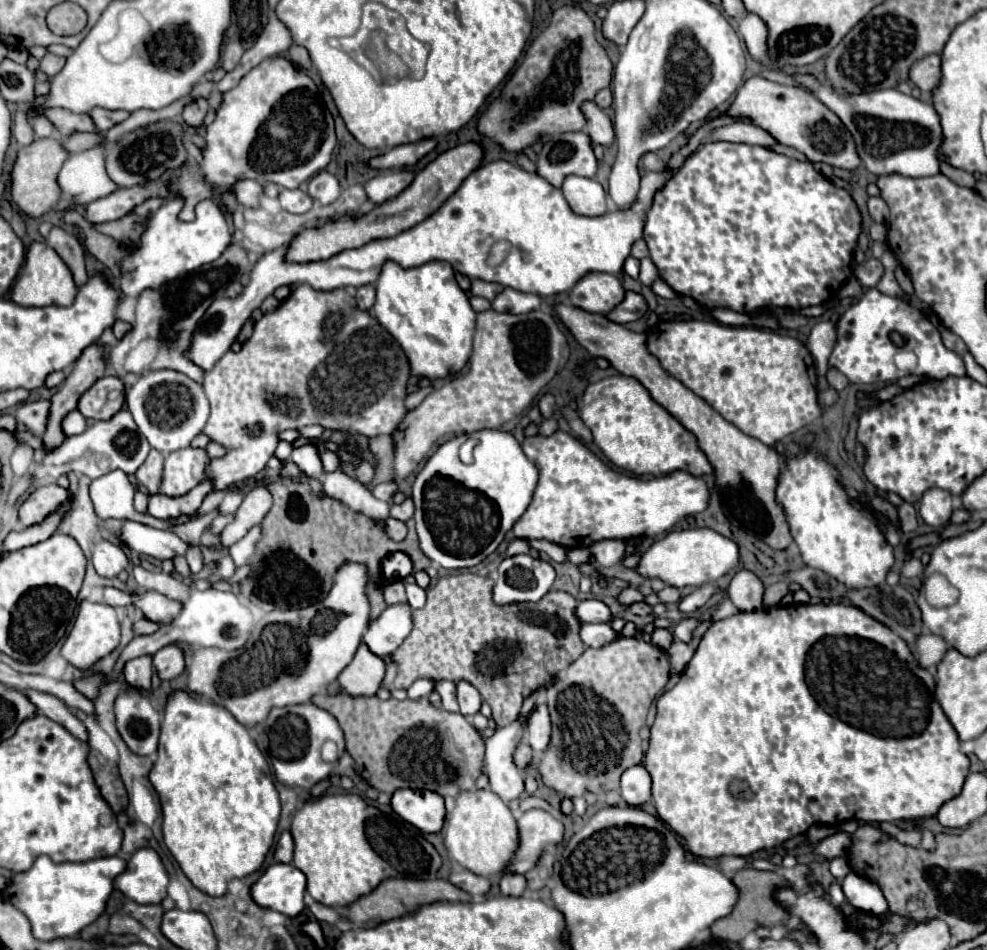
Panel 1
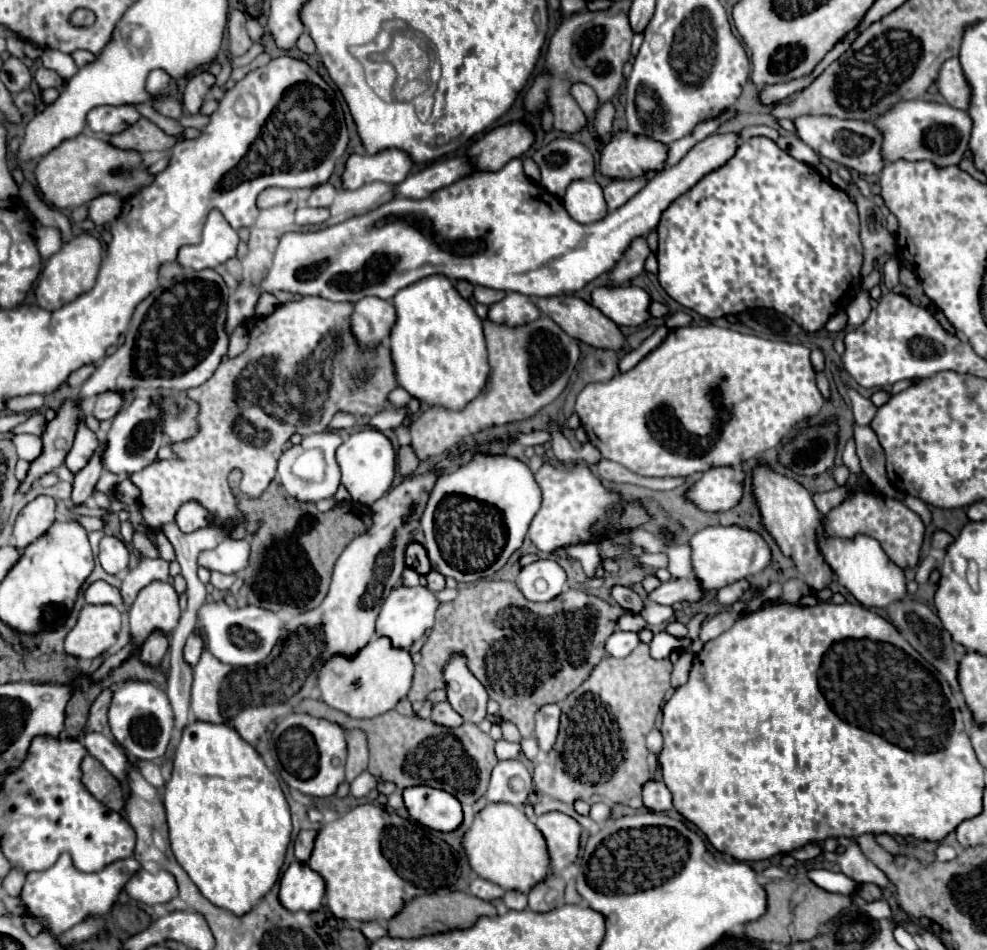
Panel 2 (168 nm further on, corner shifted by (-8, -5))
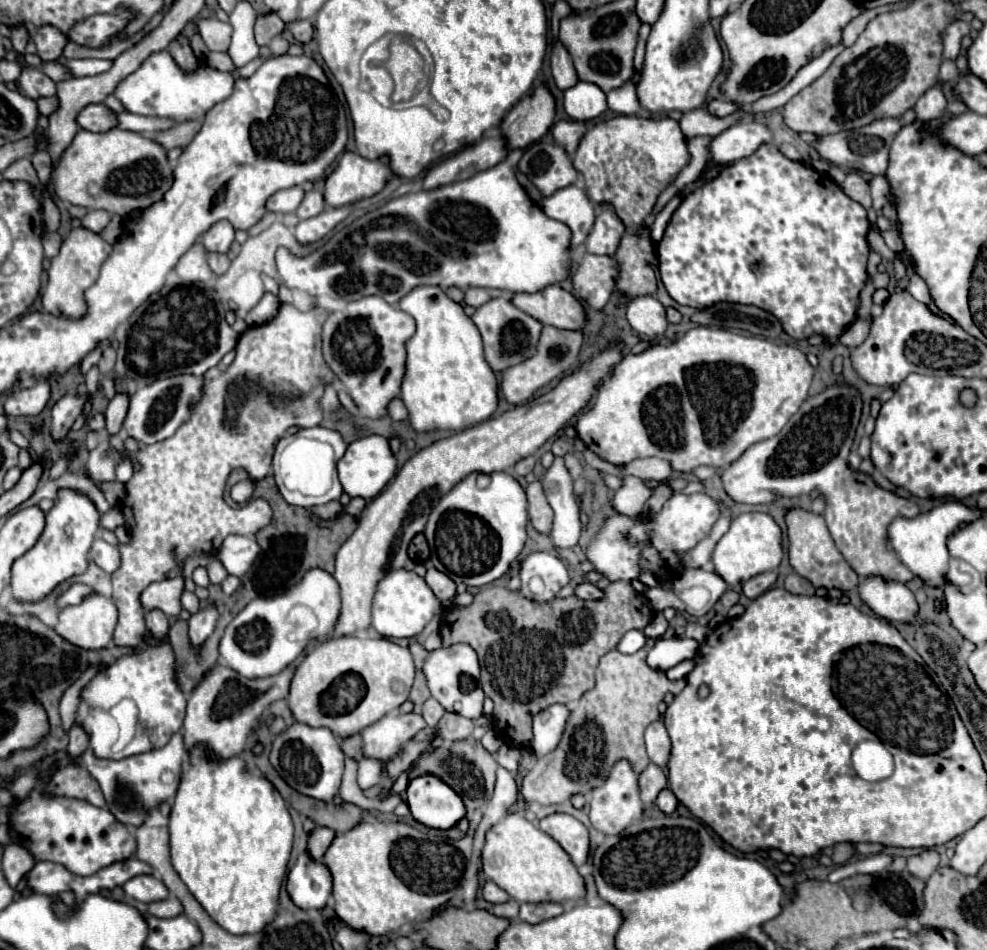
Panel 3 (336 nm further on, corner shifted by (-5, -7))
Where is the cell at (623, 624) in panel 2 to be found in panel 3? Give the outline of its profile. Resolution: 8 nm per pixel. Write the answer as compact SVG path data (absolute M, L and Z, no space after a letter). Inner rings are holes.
M656 612L654 618L652 618L652 622L650 622L646 628L642 628L642 632L644 632L648 638L660 638L660 636L666 632L666 628L668 628L666 618L662 616L662 612Z

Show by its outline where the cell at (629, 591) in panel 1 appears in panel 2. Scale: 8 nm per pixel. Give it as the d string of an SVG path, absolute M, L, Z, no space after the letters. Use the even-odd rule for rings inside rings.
M695 576L663 582L657 590L649 594L651 600L667 606L673 606L675 602L699 602L701 596L703 596L703 586L697 582Z

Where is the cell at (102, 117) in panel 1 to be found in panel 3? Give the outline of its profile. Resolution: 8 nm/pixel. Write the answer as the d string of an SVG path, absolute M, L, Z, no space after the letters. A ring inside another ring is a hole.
M88 104L78 114L78 126L90 132L108 132L118 126L118 116L106 104Z

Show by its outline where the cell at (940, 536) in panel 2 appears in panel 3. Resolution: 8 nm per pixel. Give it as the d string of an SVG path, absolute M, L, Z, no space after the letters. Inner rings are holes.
M940 504L932 508L926 514L920 514L912 520L906 518L896 518L890 528L890 546L896 550L898 558L916 574L920 576L926 584L930 586L942 586L946 572L948 572L948 548L946 548L946 538L958 528L962 518L958 516L958 508L952 504Z

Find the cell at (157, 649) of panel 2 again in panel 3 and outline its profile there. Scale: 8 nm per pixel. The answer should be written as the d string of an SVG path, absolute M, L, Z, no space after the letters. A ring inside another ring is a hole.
M152 610L146 614L146 630L150 636L156 636L156 638L164 638L168 634L168 618L164 612L158 612L158 610Z

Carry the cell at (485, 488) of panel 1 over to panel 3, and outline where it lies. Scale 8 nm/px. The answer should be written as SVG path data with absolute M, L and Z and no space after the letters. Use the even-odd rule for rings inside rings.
M508 472L491 474L472 473L460 480L442 500L434 506L424 528L424 536L430 546L430 562L444 574L448 574L456 584L466 584L480 588L500 578L510 562L522 552L526 542L526 524L528 524L528 500L520 482Z

